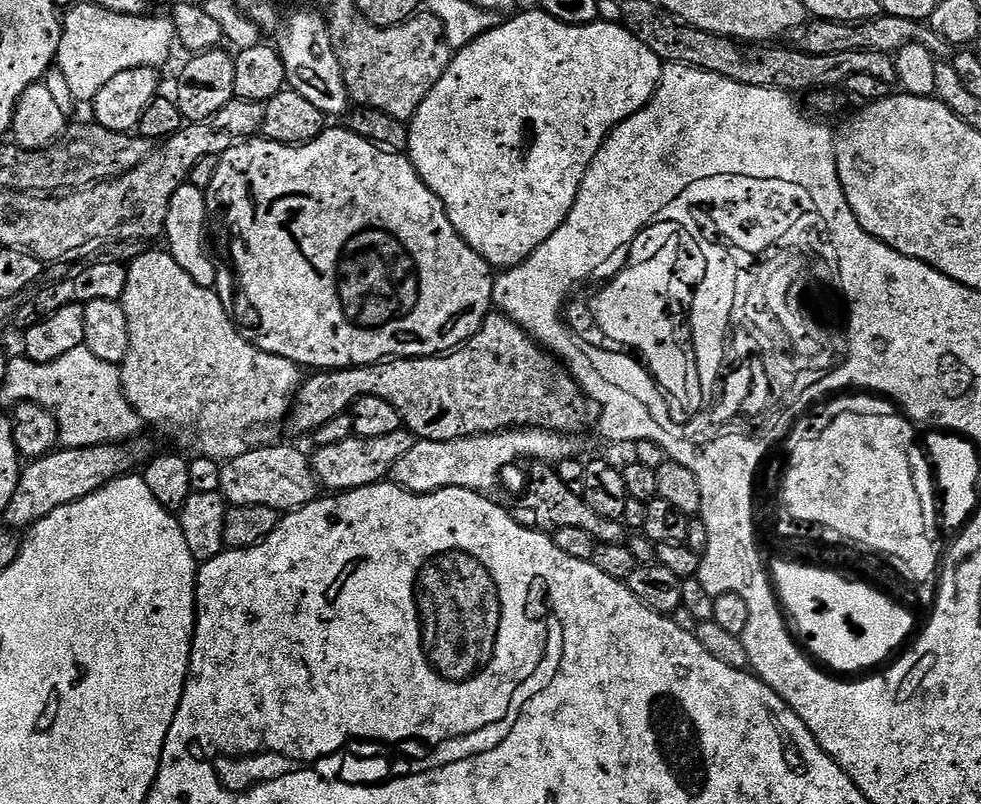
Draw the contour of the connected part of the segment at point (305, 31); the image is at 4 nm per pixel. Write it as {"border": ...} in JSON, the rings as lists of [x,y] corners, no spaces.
{"border":[[[316,12],[294,13],[288,20],[288,29],[280,36],[278,47],[286,66],[287,87],[291,91],[302,94],[306,102],[318,106],[325,117],[343,117],[349,111],[350,101],[342,78],[342,66],[338,66],[338,54],[334,54],[334,46],[330,46],[328,22],[321,13],[320,16]]]}

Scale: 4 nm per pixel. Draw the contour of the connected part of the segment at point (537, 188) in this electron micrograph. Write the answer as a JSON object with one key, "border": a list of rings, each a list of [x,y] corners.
{"border":[[[533,10],[524,12],[521,16],[513,15],[513,20],[505,19],[496,28],[491,28],[482,38],[470,42],[470,46],[459,49],[453,55],[450,66],[442,78],[438,78],[438,86],[426,94],[422,106],[413,114],[408,124],[408,151],[406,153],[413,166],[418,170],[422,182],[430,186],[430,190],[444,203],[446,214],[458,230],[460,237],[482,257],[493,269],[503,270],[518,266],[542,242],[566,222],[570,210],[574,206],[574,198],[578,198],[578,190],[582,186],[582,178],[586,178],[586,170],[590,162],[594,162],[594,154],[602,146],[605,138],[626,118],[633,116],[638,110],[642,110],[650,102],[650,98],[656,92],[658,82],[662,78],[664,64],[650,50],[650,46],[642,46],[634,34],[630,34],[619,22],[604,24],[597,22],[586,26],[566,26],[554,18],[550,18],[545,12]]]}

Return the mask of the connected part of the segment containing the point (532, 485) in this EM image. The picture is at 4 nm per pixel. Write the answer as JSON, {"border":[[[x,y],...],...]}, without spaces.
{"border":[[[539,462],[531,465],[532,473],[528,476],[528,485],[524,488],[524,497],[520,504],[528,511],[528,516],[519,517],[520,524],[527,528],[535,528],[537,532],[555,533],[557,528],[578,526],[578,530],[586,530],[601,544],[625,543],[626,529],[618,520],[602,518],[602,514],[594,514],[590,506],[586,506],[583,496],[574,490],[566,490],[562,478],[558,478],[555,467]]]}

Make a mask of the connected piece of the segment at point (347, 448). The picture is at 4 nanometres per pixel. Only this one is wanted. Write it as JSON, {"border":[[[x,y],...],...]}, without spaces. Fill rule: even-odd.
{"border":[[[401,426],[394,434],[386,434],[382,438],[362,438],[352,435],[346,442],[334,442],[334,446],[322,446],[311,453],[312,468],[316,479],[329,493],[349,492],[352,488],[365,488],[371,484],[379,484],[391,473],[394,462],[403,458],[414,446],[417,437],[407,428]]]}

